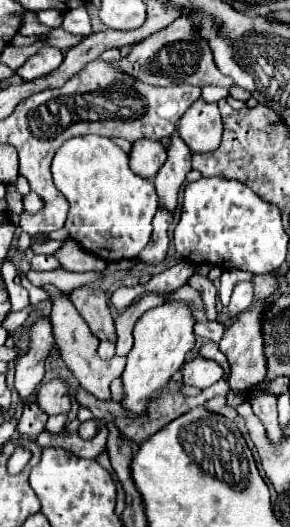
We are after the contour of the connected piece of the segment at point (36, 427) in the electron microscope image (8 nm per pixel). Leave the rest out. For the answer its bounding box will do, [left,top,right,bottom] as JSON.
[17,400,47,438]

